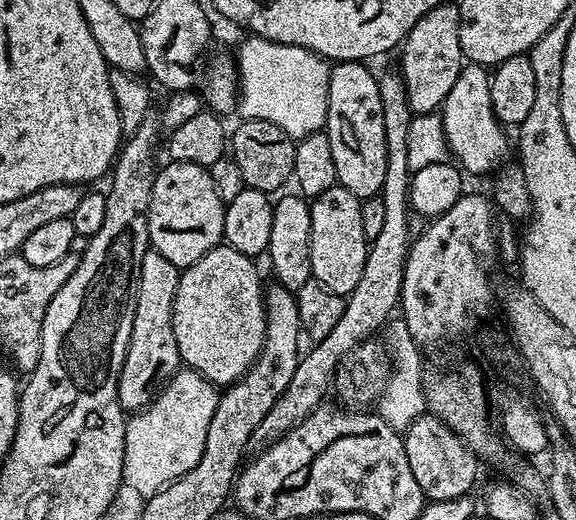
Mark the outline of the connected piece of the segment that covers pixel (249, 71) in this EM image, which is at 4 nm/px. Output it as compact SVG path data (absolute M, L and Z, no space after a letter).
M249 35L240 44L238 56L238 112L244 120L274 122L293 138L321 131L328 123L330 68L316 68L323 56L302 46L270 42Z

